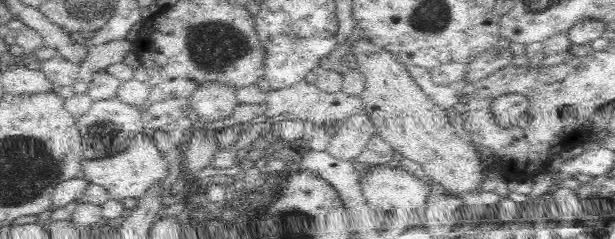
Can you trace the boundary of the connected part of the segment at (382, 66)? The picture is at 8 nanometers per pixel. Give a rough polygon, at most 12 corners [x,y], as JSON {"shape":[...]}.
{"shape":[[367,37],[347,54],[376,135],[448,193],[485,163],[407,65]]}

